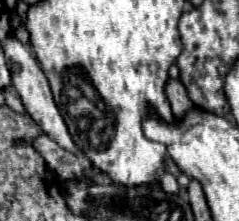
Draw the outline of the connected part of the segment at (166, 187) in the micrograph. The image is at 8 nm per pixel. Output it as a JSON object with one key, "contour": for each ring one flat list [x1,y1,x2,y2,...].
{"contour":[[162,172,162,174,158,176,158,184,160,184,160,188,162,188,164,192,168,192,168,194,176,194,176,192,178,192,178,182,176,182,176,178,174,178,172,174,168,174,168,172]]}

